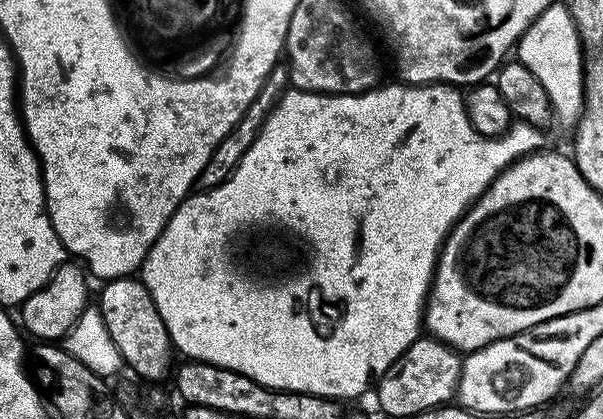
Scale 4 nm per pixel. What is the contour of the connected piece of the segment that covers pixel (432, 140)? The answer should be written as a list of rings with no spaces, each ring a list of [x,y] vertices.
[[[394,82],[388,88],[384,86],[376,86],[370,92],[361,92],[358,94],[324,94],[321,92],[301,92],[298,90],[288,90],[276,104],[275,109],[267,115],[267,121],[264,122],[263,128],[257,134],[257,138],[253,142],[253,146],[249,146],[249,150],[245,150],[245,158],[241,158],[241,162],[233,170],[233,174],[225,182],[221,182],[221,186],[209,188],[206,190],[196,191],[194,194],[187,197],[179,209],[174,212],[169,218],[169,222],[165,226],[165,230],[161,230],[161,234],[153,242],[153,246],[149,250],[149,254],[143,259],[143,267],[141,269],[141,279],[143,285],[149,290],[149,294],[155,303],[155,309],[161,314],[161,318],[165,322],[168,334],[171,335],[171,343],[176,349],[179,348],[184,353],[182,354],[189,360],[200,360],[206,364],[216,364],[222,368],[229,370],[237,370],[237,374],[245,374],[245,378],[253,378],[253,382],[257,382],[261,386],[280,392],[308,392],[314,396],[329,396],[338,398],[340,401],[348,402],[354,396],[359,396],[367,387],[372,387],[373,378],[378,378],[383,375],[385,370],[389,370],[389,366],[393,366],[393,362],[401,355],[407,347],[421,336],[421,325],[425,320],[425,305],[427,303],[427,293],[431,290],[431,279],[435,277],[435,262],[439,258],[439,252],[443,249],[443,242],[447,235],[454,228],[455,223],[463,217],[463,213],[475,203],[476,198],[483,193],[493,181],[499,177],[499,173],[504,172],[510,164],[521,159],[522,156],[530,156],[532,152],[540,151],[544,147],[543,132],[538,127],[524,122],[512,123],[502,136],[482,136],[477,134],[477,130],[473,130],[473,126],[467,117],[467,105],[465,96],[458,87],[450,84],[424,84],[422,86],[412,86],[402,82]]]

